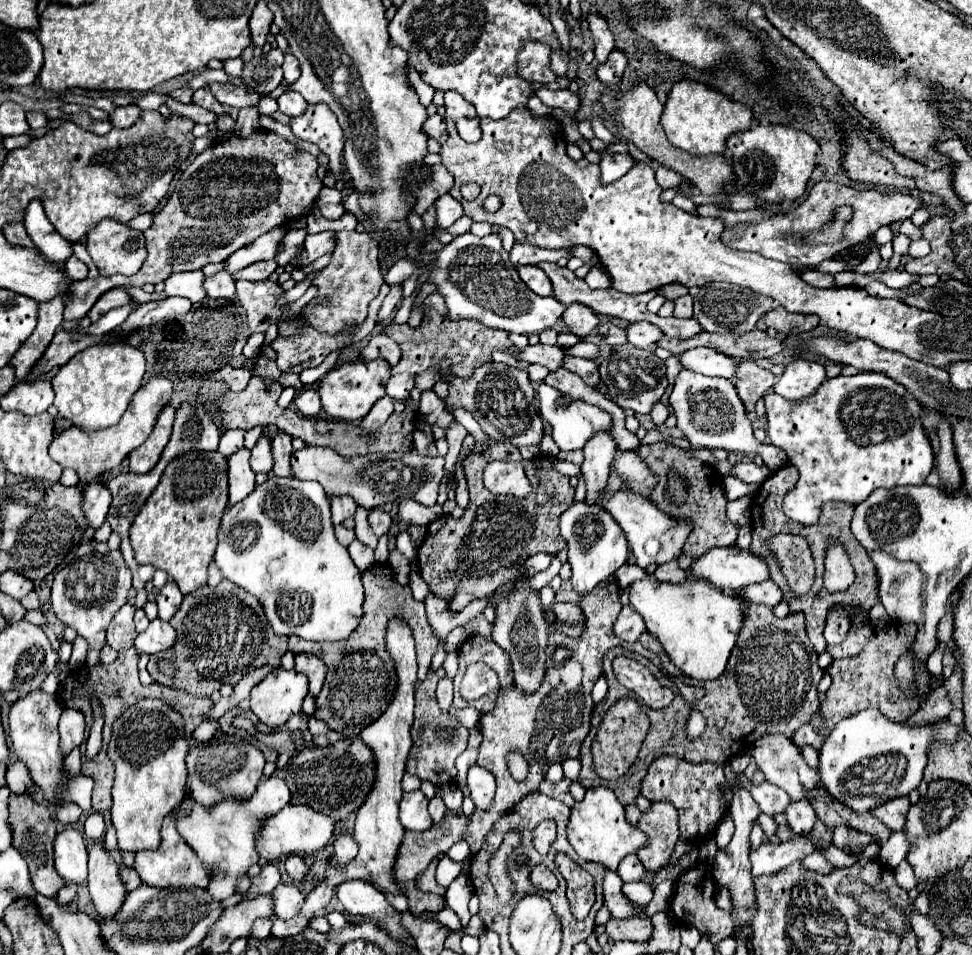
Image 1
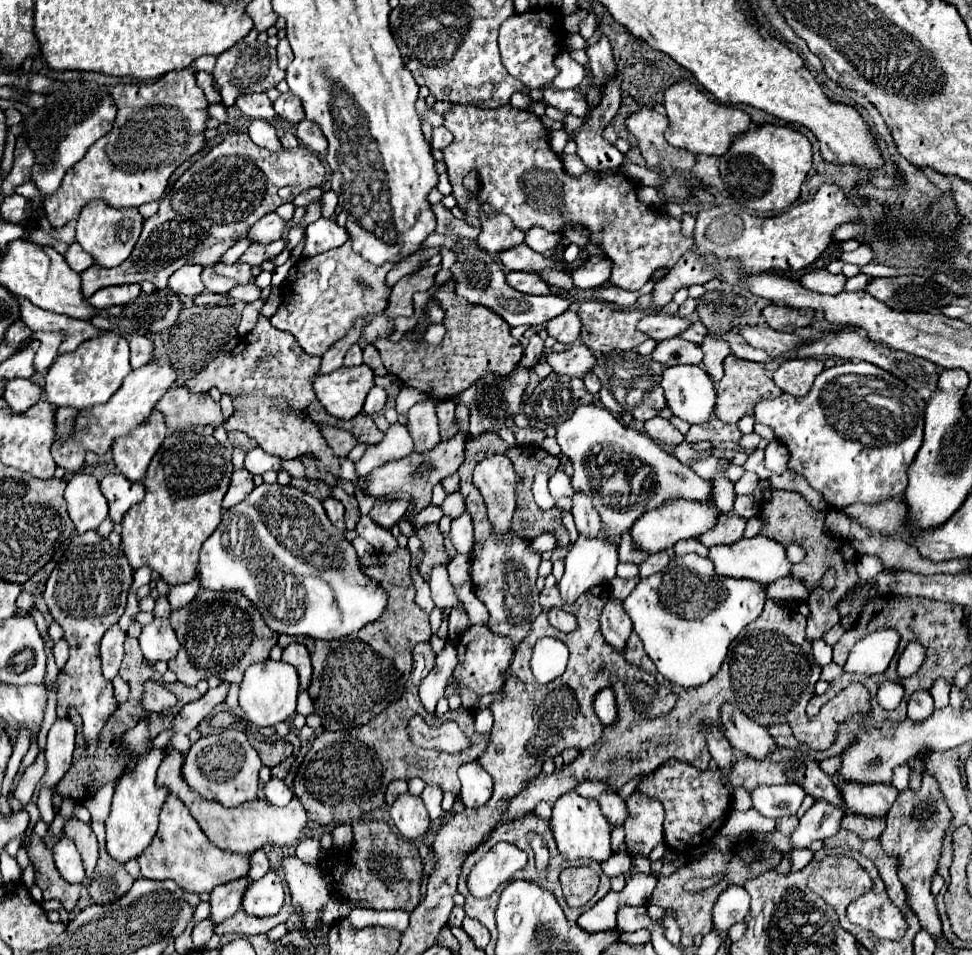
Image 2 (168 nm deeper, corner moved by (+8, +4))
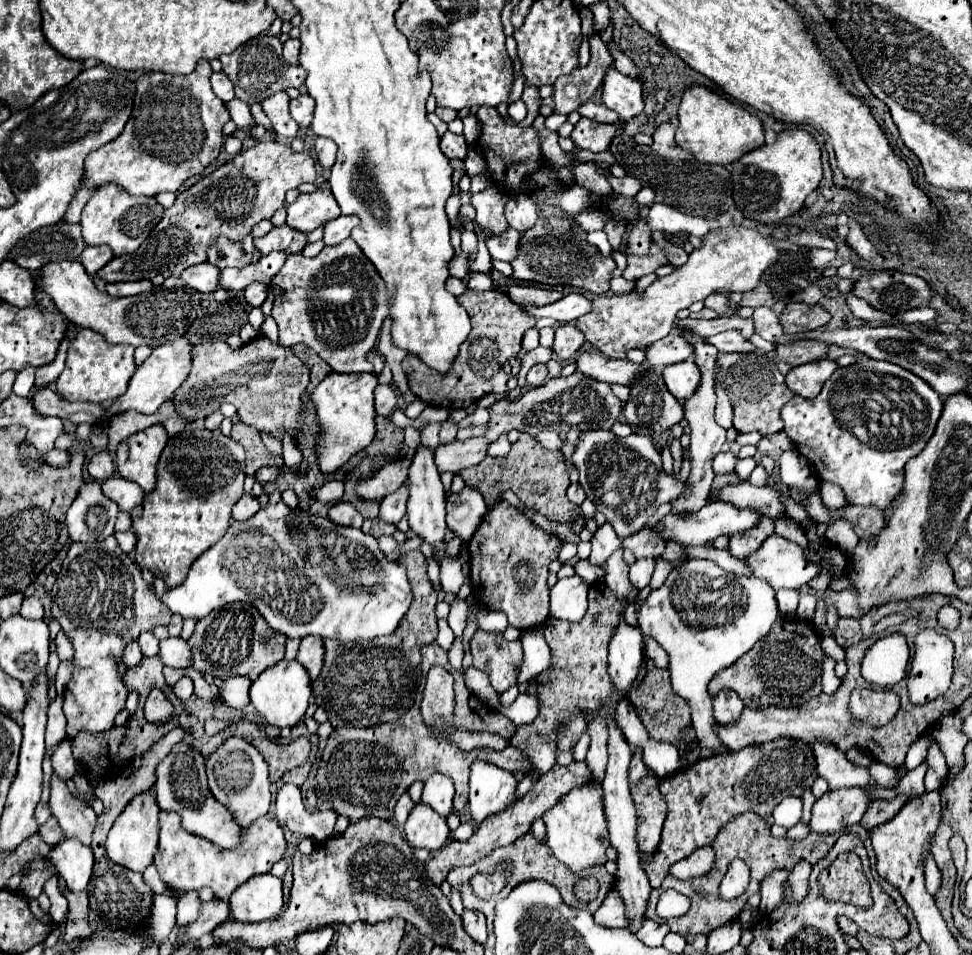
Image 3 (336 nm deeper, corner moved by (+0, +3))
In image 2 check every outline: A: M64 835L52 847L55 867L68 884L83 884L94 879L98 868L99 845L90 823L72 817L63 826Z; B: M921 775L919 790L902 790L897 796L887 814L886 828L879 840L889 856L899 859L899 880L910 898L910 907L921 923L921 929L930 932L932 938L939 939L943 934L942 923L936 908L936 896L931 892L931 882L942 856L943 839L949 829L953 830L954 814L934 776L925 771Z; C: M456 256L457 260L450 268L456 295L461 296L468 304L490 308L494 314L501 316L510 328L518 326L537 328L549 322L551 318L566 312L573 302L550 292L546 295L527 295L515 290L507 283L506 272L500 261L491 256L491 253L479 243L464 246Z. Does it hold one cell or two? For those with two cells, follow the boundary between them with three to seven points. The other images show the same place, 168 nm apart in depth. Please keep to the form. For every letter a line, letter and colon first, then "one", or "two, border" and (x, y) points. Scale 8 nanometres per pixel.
A: two, border (64, 835), (71, 840), (79, 853), (86, 881)
B: one
C: one

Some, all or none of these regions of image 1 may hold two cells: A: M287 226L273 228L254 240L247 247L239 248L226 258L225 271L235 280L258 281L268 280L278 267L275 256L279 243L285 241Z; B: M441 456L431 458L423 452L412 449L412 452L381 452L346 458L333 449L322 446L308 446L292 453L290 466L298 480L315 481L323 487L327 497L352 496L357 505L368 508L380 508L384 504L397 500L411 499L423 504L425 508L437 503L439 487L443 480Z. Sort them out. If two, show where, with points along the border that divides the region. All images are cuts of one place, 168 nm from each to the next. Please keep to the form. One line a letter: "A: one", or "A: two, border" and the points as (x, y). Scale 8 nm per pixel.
A: two, border (273, 259), (262, 259), (249, 263), (232, 274)
B: one

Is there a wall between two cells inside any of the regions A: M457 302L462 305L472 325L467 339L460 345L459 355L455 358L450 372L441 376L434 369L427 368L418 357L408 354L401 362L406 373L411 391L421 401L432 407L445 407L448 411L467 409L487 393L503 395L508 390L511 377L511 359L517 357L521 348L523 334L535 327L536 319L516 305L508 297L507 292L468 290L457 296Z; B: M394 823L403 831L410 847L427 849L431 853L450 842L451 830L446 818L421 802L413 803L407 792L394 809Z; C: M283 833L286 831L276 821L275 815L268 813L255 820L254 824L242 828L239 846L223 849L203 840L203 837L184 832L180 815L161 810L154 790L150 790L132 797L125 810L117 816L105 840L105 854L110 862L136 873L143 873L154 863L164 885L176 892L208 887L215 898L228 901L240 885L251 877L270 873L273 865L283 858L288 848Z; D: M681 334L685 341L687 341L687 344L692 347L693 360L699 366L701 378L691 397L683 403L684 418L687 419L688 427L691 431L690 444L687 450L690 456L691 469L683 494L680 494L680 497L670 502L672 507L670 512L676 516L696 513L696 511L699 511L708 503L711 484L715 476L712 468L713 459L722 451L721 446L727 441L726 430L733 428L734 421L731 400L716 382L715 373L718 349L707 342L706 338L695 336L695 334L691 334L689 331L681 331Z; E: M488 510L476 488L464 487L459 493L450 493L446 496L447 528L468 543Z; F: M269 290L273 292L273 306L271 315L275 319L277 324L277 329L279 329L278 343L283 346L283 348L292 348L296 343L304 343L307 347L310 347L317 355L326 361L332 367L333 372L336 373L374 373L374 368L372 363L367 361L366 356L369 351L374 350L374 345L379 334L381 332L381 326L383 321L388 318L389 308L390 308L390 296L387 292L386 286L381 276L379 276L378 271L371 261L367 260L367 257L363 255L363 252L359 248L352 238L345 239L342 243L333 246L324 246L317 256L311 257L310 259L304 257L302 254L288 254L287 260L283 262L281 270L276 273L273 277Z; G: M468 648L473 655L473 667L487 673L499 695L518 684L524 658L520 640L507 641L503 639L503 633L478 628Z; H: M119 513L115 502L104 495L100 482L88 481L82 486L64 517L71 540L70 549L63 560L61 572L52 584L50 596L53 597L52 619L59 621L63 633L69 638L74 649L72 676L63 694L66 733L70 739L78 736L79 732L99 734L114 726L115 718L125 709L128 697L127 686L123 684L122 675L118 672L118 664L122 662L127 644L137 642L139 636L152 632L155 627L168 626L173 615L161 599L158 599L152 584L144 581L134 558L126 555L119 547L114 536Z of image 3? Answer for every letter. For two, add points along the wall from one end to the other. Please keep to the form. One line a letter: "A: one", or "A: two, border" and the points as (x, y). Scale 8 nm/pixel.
A: one
B: two, border (415, 804), (408, 814), (402, 830)
C: two, border (161, 810), (158, 813), (157, 850), (153, 858), (154, 862)
D: two, border (717, 383), (715, 385), (714, 420), (725, 430)
E: one
F: one
G: one
H: two, border (113, 535), (110, 534), (102, 540), (87, 542), (71, 541)

